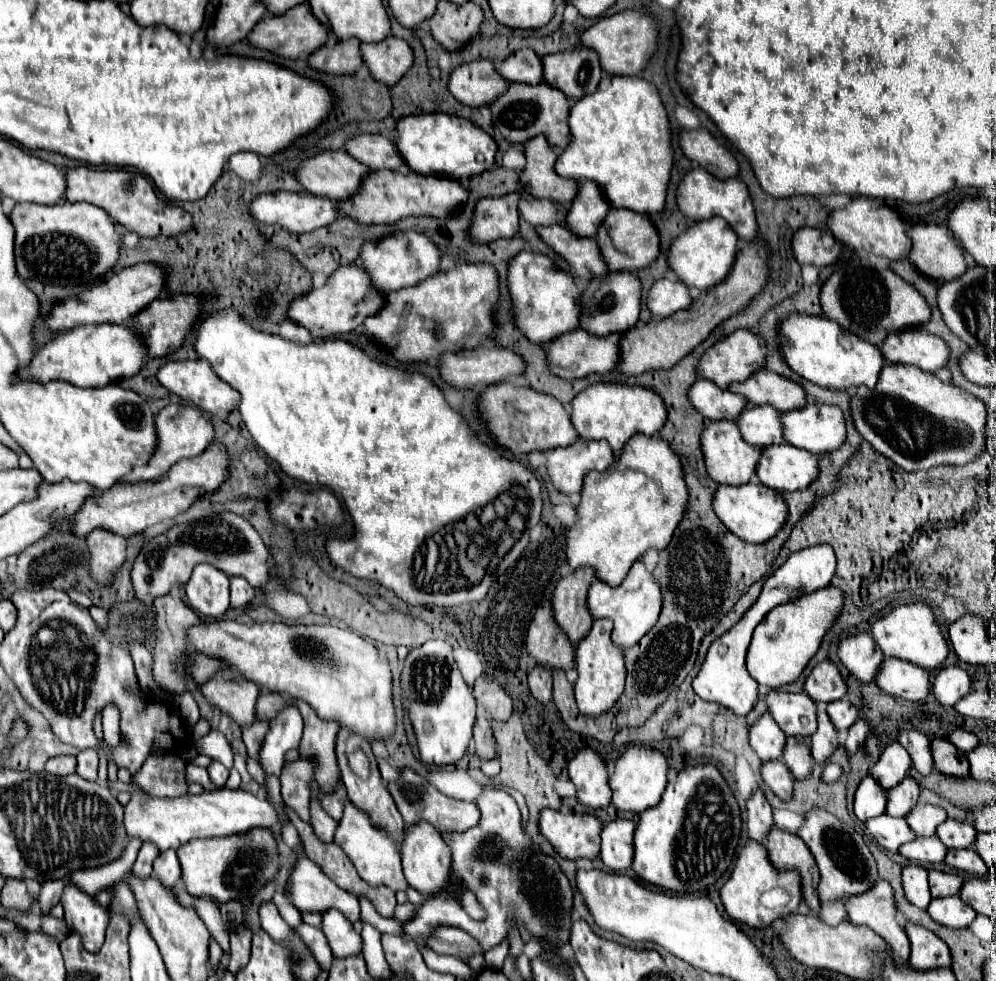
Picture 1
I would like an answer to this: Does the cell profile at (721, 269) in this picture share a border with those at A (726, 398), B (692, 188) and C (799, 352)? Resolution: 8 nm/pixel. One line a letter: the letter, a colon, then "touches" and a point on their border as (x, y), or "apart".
A: apart
B: touches (725, 222)
C: apart

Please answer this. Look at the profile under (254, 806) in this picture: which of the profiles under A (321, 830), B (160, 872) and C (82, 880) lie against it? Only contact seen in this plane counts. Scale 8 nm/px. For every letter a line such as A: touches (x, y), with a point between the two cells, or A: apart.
A: apart
B: touches (168, 849)
C: touches (136, 839)

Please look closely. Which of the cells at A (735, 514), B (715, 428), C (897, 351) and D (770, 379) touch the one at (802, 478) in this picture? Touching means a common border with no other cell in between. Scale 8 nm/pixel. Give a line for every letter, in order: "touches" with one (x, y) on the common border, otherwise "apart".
A: touches (766, 486)
B: touches (757, 463)
C: apart
D: apart

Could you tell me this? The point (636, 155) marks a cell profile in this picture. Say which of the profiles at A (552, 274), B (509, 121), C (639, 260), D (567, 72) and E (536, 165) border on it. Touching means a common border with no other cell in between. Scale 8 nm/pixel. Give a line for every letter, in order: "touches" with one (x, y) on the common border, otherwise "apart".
A: apart
B: touches (569, 127)
C: touches (630, 210)
D: touches (591, 93)
E: touches (560, 174)

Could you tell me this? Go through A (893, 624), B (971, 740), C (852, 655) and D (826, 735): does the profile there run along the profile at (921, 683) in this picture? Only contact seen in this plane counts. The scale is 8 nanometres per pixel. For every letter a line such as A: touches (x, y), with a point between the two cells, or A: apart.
A: touches (909, 662)
B: apart
C: touches (878, 668)
D: apart

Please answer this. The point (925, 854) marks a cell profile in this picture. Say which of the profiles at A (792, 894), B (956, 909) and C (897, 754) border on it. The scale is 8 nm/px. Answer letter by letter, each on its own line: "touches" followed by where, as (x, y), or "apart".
A: apart
B: apart
C: apart

